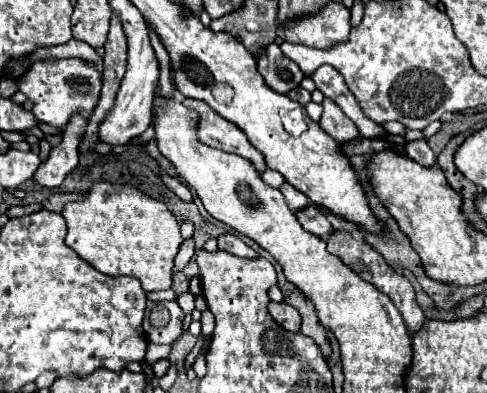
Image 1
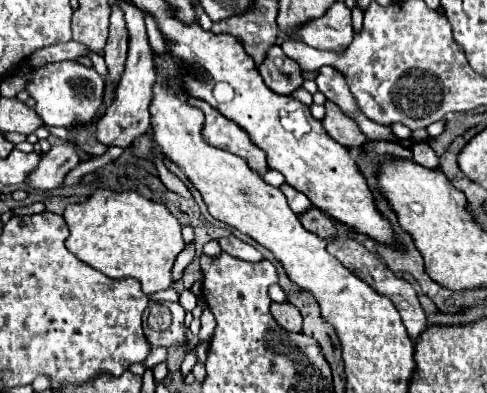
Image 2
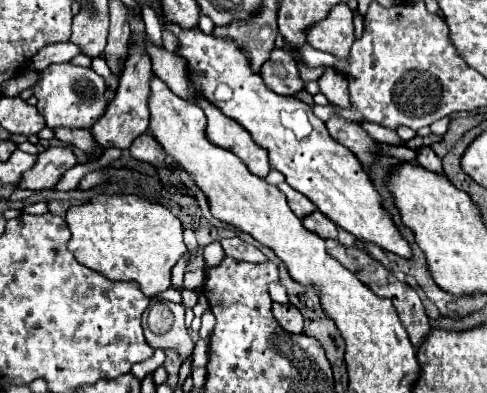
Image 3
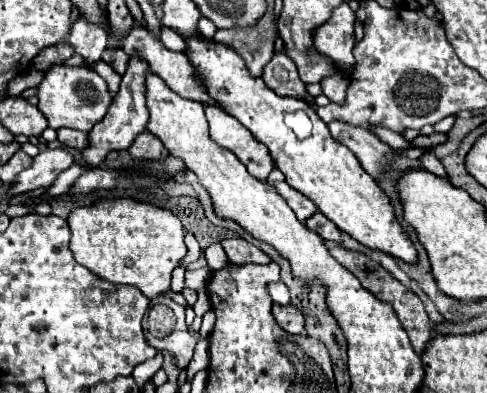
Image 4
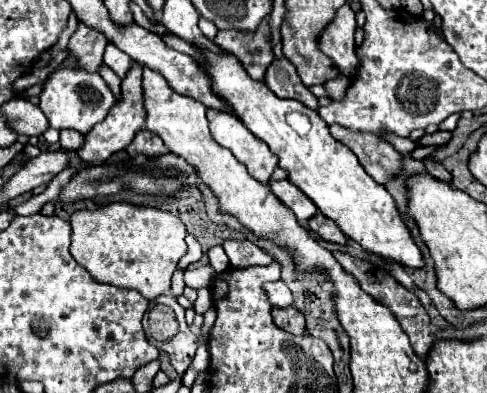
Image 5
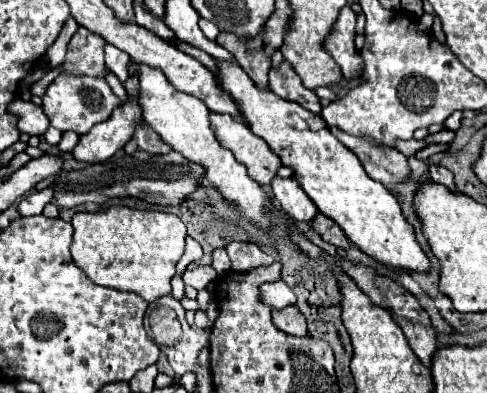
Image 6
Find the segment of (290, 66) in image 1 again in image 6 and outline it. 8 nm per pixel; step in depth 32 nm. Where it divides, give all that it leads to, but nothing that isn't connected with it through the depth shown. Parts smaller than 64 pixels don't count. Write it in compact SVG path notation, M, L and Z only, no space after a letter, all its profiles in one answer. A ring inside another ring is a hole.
M282 62L278 68L270 70L270 90L284 100L300 102L310 112L320 114L320 108L322 108L320 98L316 96L314 90L308 90L300 84L296 72L286 62Z

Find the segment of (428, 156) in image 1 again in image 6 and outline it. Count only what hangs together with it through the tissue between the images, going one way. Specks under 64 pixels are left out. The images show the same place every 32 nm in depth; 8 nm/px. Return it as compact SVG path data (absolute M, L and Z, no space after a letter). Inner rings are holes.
M430 166L428 168L428 172L430 172L430 178L434 180L434 182L438 182L438 184L446 184L446 188L450 188L450 190L456 190L456 184L454 184L454 174L450 172L450 170L446 170L444 166Z

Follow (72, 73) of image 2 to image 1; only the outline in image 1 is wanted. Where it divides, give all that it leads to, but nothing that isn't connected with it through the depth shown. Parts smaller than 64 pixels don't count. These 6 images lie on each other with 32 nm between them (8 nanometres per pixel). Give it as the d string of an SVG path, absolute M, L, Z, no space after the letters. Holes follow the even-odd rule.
M68 58L68 60L44 60L30 66L30 70L20 78L20 92L24 92L32 102L32 112L44 124L64 128L72 114L80 114L84 118L92 116L92 108L96 108L96 100L100 98L102 74L94 66L86 66L84 60Z

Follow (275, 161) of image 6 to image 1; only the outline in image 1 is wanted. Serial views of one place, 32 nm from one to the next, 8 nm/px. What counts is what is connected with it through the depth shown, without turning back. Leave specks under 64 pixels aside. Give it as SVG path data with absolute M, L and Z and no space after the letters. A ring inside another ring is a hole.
M186 98L184 106L194 108L196 112L200 112L200 126L198 126L198 138L218 150L224 152L232 152L238 154L246 160L252 162L252 166L262 174L266 170L266 162L260 150L256 150L250 140L246 138L246 134L232 122L228 122L226 118L222 118L218 112L214 112L212 108L208 108L208 104L204 104L202 100L194 100L194 98Z

